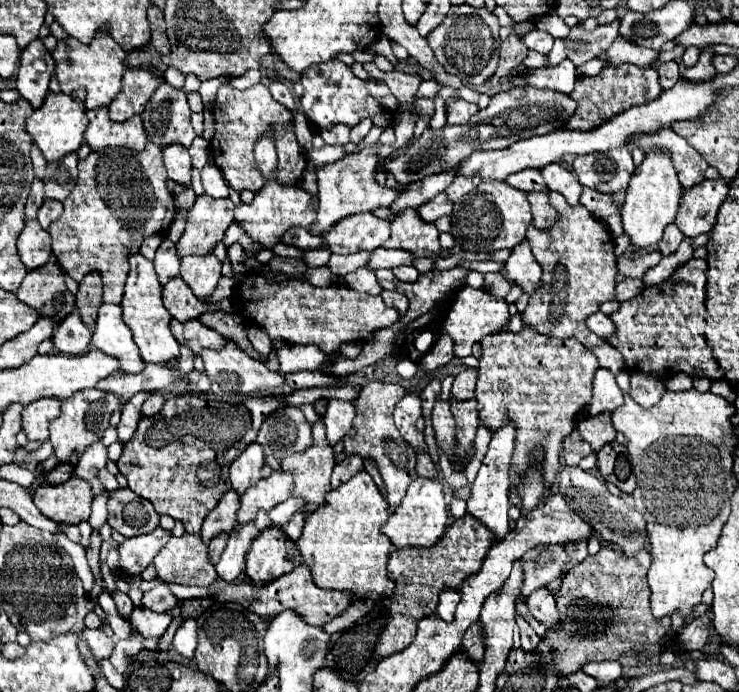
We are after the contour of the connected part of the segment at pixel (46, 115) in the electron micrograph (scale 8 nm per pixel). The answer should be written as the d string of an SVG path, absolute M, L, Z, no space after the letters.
M47 94L47 102L39 110L35 110L27 118L27 132L33 138L33 144L43 152L47 162L59 162L63 160L69 152L77 152L79 146L83 144L83 134L87 130L89 118L85 114L83 102L77 102L73 96L63 96L63 94Z

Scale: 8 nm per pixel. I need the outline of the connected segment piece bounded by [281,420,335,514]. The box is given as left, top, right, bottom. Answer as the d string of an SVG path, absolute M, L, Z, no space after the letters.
M323 420L313 424L313 446L303 454L291 454L281 460L285 472L293 474L293 496L303 498L303 510L315 512L331 490L331 472L335 466L333 446L325 438Z

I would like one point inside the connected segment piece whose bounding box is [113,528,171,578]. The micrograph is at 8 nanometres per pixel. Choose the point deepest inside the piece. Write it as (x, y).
(135, 554)

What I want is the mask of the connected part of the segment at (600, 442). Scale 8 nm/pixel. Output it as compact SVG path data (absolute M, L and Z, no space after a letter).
M599 414L593 418L583 420L577 430L581 432L581 438L591 444L593 452L599 452L605 444L615 440L615 428L611 426L611 414Z

